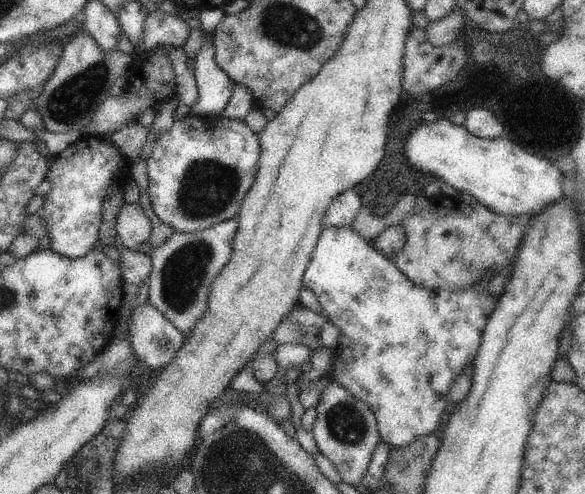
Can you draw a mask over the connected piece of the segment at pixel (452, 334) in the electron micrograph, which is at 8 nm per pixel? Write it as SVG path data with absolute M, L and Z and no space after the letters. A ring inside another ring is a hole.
M330 226L328 230L323 230L316 249L312 252L312 259L303 275L303 286L306 286L306 288L314 293L324 310L329 314L329 320L340 330L337 355L333 358L335 364L333 362L332 378L341 386L344 386L352 396L359 400L364 400L364 402L372 408L372 412L374 412L374 417L377 421L378 431L381 435L381 441L388 443L390 448L400 448L410 445L416 438L420 438L420 436L426 436L426 434L436 432L445 420L445 410L449 410L449 407L451 407L448 396L450 386L452 386L454 378L460 376L462 370L464 370L468 364L473 363L475 358L474 354L478 352L478 346L480 346L480 336L482 336L482 332L484 332L484 324L486 324L488 316L492 314L492 310L494 310L494 306L496 306L496 300L490 298L490 296L484 292L484 290L488 288L486 276L484 276L478 284L474 284L474 286L470 286L470 288L458 288L458 292L456 292L456 290L444 290L442 288L430 290L430 288L424 288L422 284L418 286L418 284L409 281L404 274L396 268L392 261L388 260L388 258L384 258L382 252L376 252L376 248L372 248L370 242L366 239L362 239L362 236L352 230L350 226L344 228L334 228L334 226Z

